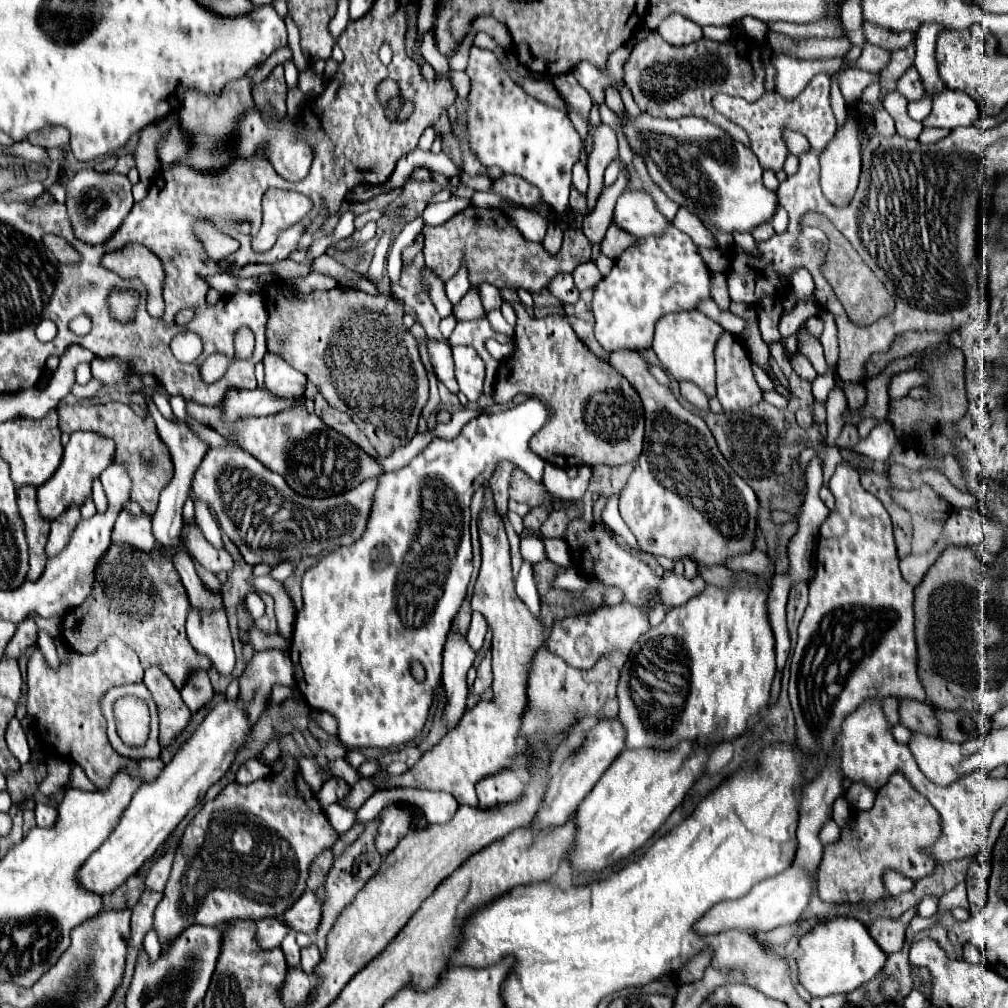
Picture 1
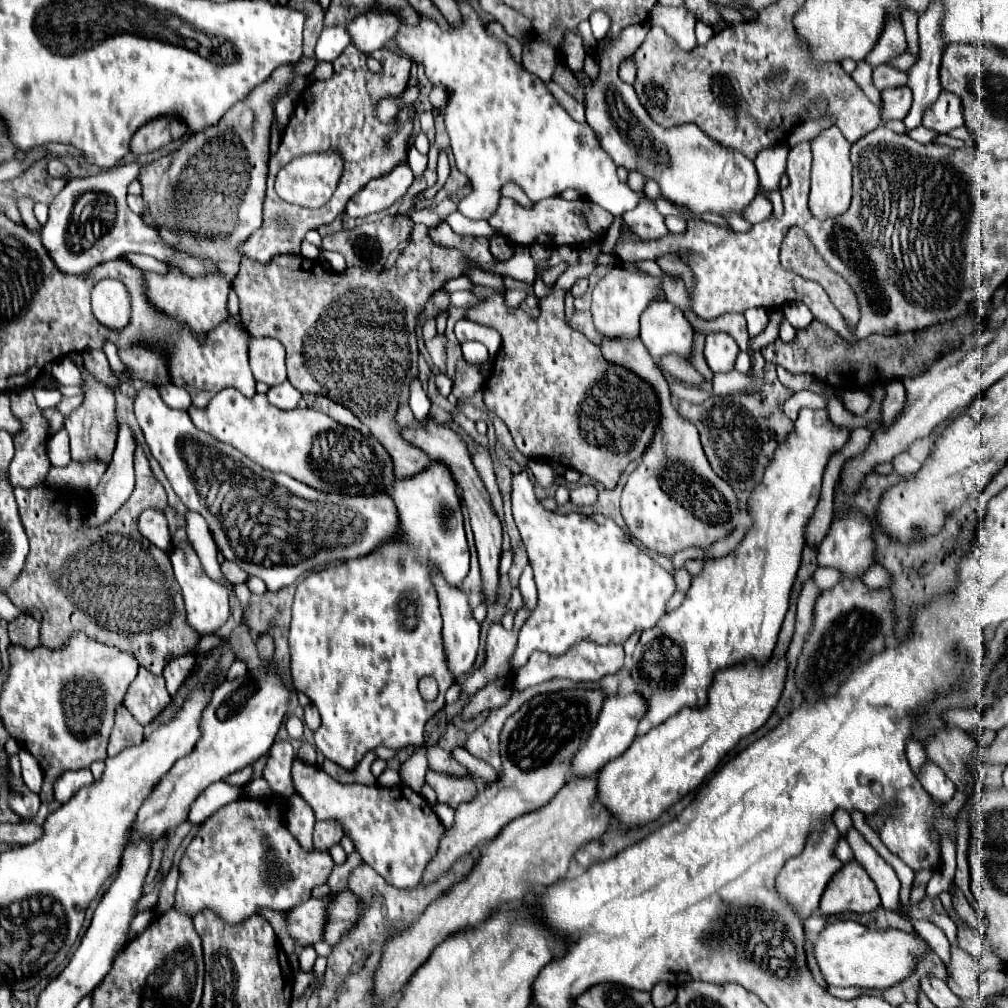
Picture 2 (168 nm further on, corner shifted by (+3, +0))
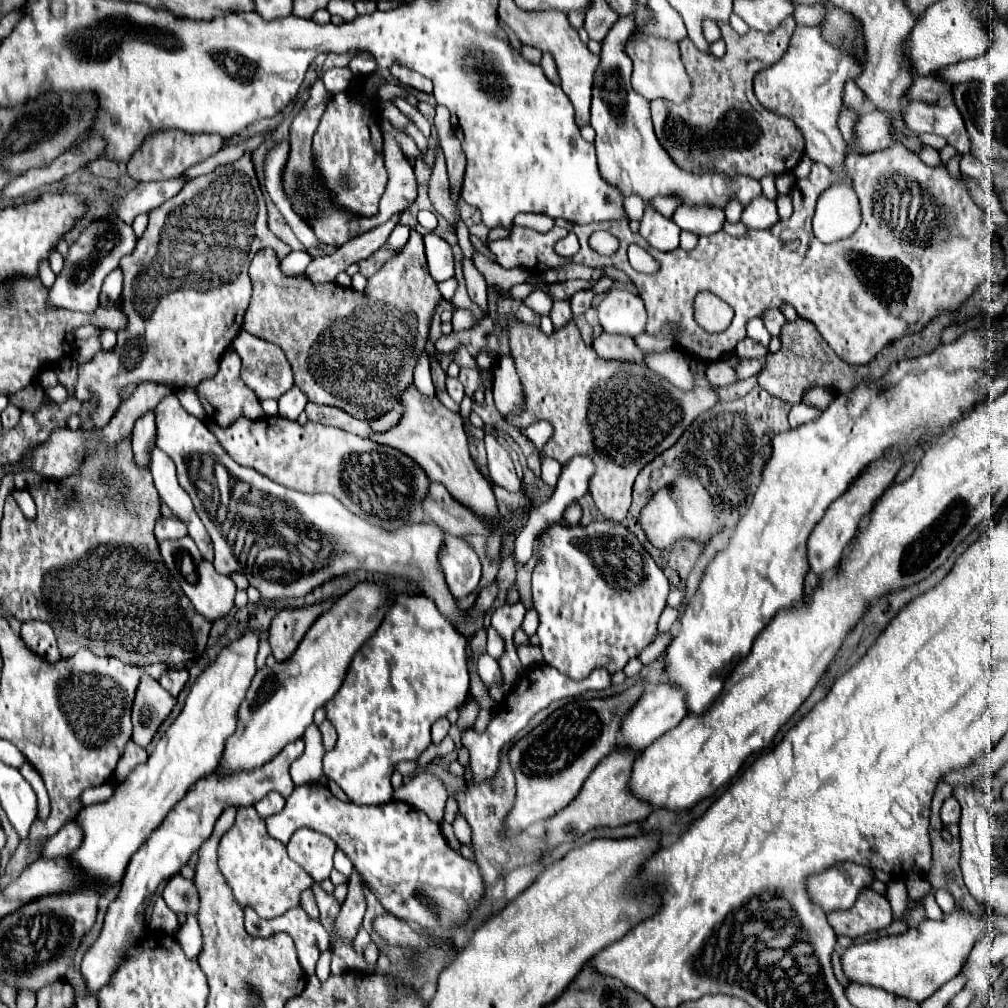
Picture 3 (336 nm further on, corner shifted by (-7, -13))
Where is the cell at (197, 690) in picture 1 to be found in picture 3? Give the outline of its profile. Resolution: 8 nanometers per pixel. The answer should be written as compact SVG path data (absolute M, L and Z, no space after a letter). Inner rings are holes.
M182 668L182 670L168 670L168 672L164 672L158 682L176 698L180 694L180 690L184 688L186 680L188 680L188 670Z

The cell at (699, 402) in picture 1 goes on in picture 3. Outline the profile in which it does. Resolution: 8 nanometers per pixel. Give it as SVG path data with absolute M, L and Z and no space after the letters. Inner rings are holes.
M672 350L672 354L646 354L646 366L680 390L694 388L694 376L688 368L688 362L690 356L678 350Z

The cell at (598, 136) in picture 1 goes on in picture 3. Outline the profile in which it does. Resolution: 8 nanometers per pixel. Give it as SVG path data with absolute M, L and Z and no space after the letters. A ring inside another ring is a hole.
M632 16L618 18L618 22L612 26L608 36L602 40L602 52L600 52L600 66L594 76L594 90L592 90L592 128L596 130L596 154L598 154L598 166L600 174L612 182L614 186L620 186L624 196L638 194L644 202L648 202L654 196L678 196L682 204L688 206L716 206L726 208L730 200L738 200L742 206L748 206L756 196L762 194L762 186L756 178L736 174L728 176L722 172L690 172L682 170L668 152L660 146L652 120L650 120L650 106L648 100L640 94L636 94L630 86L630 74L632 74L632 60L624 52L624 42L628 36L632 36L636 28L636 22Z

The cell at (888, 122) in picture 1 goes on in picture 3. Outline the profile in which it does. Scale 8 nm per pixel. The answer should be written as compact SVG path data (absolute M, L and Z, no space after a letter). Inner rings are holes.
M922 146L920 152L918 152L918 158L920 158L922 162L930 164L930 166L942 164L942 162L940 162L940 156L938 156L938 150L934 150L934 148L930 148L930 146Z

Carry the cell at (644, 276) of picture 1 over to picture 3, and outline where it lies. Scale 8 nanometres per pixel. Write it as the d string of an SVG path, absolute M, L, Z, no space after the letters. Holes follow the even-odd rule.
M610 290L598 306L604 332L636 338L646 328L646 308L640 296L628 290Z

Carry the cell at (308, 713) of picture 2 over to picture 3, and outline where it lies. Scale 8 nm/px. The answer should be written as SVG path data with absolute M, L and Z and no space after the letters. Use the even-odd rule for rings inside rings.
M324 720L318 728L322 732L322 744L324 744L324 748L332 750L332 746L336 744L336 730L334 730L334 726L328 720Z

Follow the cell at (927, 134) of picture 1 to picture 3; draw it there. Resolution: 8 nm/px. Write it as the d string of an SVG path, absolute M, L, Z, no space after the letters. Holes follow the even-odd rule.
M964 154L960 160L960 172L970 174L970 176L980 176L984 172L984 164L976 156Z

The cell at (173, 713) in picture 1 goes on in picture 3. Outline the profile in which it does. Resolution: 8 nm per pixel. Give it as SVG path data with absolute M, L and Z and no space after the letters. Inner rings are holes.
M144 674L140 680L140 690L136 692L136 702L132 706L132 740L140 746L148 746L160 724L172 712L174 704L176 700L158 684L158 680Z

